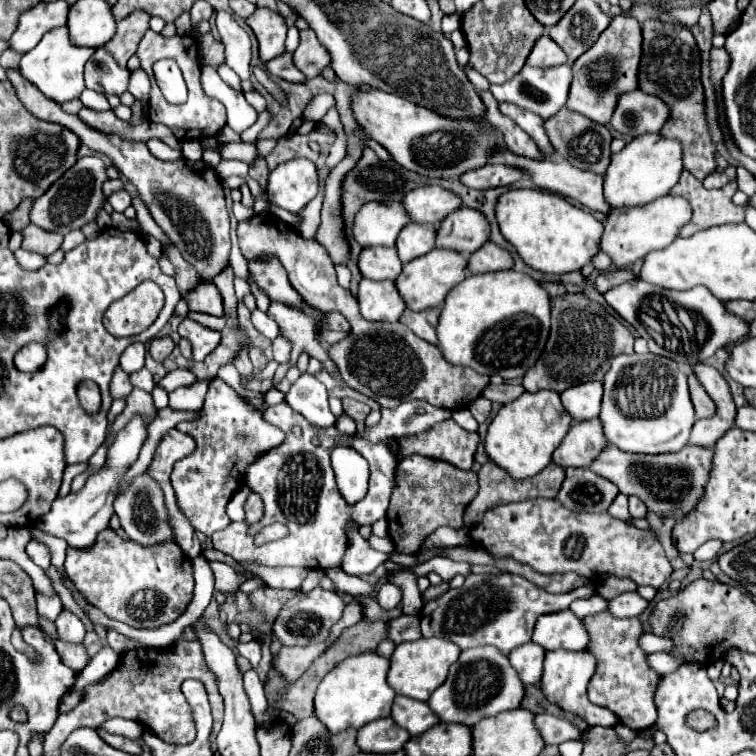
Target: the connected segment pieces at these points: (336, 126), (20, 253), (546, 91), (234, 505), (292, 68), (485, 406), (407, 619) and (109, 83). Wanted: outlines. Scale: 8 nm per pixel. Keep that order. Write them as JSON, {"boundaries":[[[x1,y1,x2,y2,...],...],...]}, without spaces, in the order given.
{"boundaries":[[[335,106,332,107,319,122,317,122,317,126,320,124,325,125,331,130,334,130,337,134,337,137,340,135,340,133,344,133,343,125,340,121,340,116]],[[24,249,14,251,14,257,16,257,18,265,20,265,22,269,28,269,28,271,36,271,36,269,40,269,40,267,46,263,46,259,44,259,42,255,36,255,36,253,24,251]],[[526,65,526,67,522,67,520,73,516,73,506,83,490,85,490,91,498,103,514,103,522,109,528,109,528,111,540,115,542,119,550,119,566,105,570,83,572,83,572,69,568,65,548,67,548,69,536,69,536,67]],[[244,485,244,487,242,487,242,489,232,497,232,501,228,503,226,513,228,513,230,521,244,521,244,509,242,509,242,505,244,505,248,493,250,493,250,489]],[[282,53,280,57,274,57,272,61,268,61,266,71,272,77,280,77,290,83,306,83,304,73,300,73,300,69,296,69,296,65,292,61,292,53]],[[478,397,478,399,470,401,468,409,470,409,470,413,474,415,474,419,476,419,478,423,484,423,486,417,490,415,490,411,492,411,492,401,488,401,486,397]],[[400,615,396,619,390,619,386,623,386,637,396,645,420,639,420,619,416,615]],[[102,47,88,59,84,69,86,87,102,95,122,95,128,89,130,71,122,69]]]}

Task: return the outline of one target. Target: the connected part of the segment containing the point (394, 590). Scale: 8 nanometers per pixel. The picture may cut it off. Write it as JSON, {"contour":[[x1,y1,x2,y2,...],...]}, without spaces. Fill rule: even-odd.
{"contour":[[386,581,378,591,378,603,382,609,394,609,402,601,402,589,390,581]]}

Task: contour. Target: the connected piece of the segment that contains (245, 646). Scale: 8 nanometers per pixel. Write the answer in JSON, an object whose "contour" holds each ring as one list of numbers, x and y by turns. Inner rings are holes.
{"contour":[[252,639,250,643,240,643,240,645,238,645,238,653,240,653,242,657,246,657,246,659,250,661,252,669,256,671,258,663,260,663,260,645,258,645,254,639]]}

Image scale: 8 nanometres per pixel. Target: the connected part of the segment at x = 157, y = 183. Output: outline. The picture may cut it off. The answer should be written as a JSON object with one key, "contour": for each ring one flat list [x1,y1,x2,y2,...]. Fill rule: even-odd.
{"contour":[[8,69,8,79,12,81,20,101,24,107,36,115,42,121,60,123,68,127,72,133,78,135,80,143,84,143,88,149,100,151,108,155,116,167,136,185,140,191,140,197,144,199,150,215,160,225,160,229,168,235,168,239,180,249,182,257,194,265,194,269,206,277,214,279,220,271,224,271,230,265,230,221,228,221,228,209,224,203,224,191,220,185,220,179,216,177,214,169,208,167,204,161,160,161,154,155,150,155,146,143,132,143,124,141,120,137,106,137,104,133,84,125,78,115,68,115,60,109,58,103,48,101,30,81,26,81,18,69]]}

